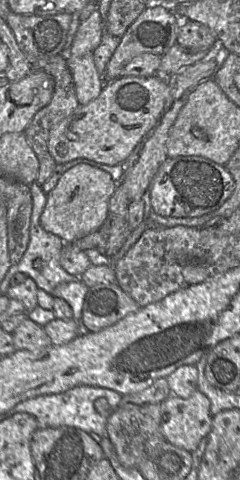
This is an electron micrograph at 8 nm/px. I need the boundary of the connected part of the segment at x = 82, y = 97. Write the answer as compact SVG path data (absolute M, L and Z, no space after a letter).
M68 53L59 55L66 55L79 105L86 105L97 98L102 92L104 84L96 69L93 53L82 57L71 57Z

